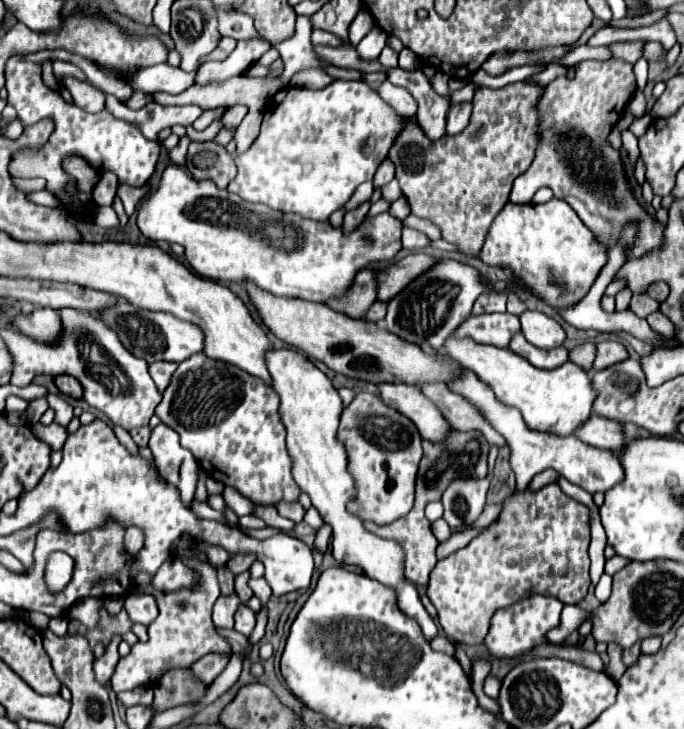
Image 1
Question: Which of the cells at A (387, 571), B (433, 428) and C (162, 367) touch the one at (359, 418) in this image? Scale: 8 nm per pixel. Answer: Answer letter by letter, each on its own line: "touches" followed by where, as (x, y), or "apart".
A: touches (347, 469)
B: touches (401, 414)
C: apart

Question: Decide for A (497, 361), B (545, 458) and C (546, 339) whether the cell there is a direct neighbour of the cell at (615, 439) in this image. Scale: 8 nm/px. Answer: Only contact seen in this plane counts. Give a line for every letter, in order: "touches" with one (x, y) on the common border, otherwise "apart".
A: touches (582, 422)
B: touches (594, 446)
C: apart

